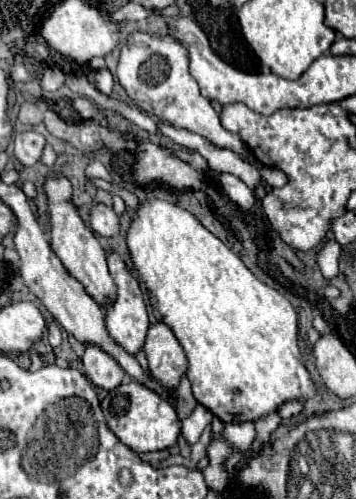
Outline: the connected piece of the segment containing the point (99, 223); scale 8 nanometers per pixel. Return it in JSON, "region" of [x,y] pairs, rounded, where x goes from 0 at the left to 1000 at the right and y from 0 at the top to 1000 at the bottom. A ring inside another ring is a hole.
{"region":[[[275,407],[247,427],[247,451],[281,475],[320,475],[337,459],[337,439],[315,423],[315,415],[298,415],[292,407]]]}

